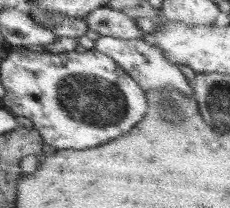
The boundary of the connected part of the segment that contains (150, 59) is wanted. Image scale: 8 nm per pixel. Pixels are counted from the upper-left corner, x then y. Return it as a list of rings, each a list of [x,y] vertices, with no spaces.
[[[104,36],[95,42],[95,49],[108,54],[116,59],[138,82],[145,88],[147,94],[150,91],[164,91],[170,87],[176,87],[181,93],[194,97],[194,89],[190,86],[190,80],[180,70],[180,66],[166,57],[164,50],[155,44],[150,44],[142,39],[116,38],[115,36]]]

